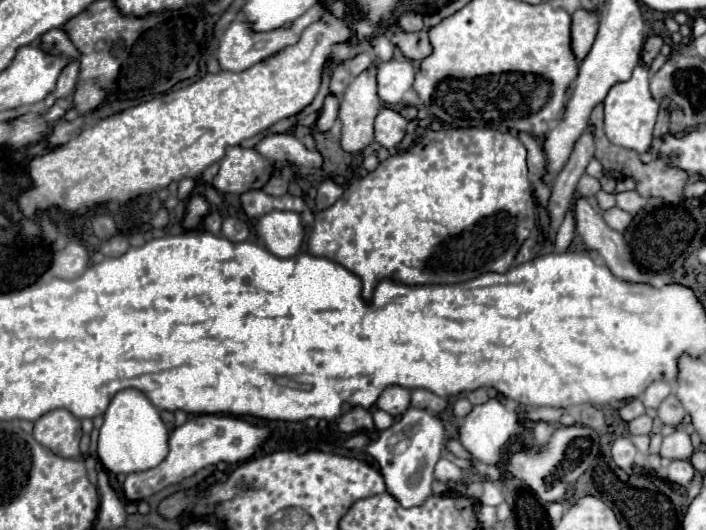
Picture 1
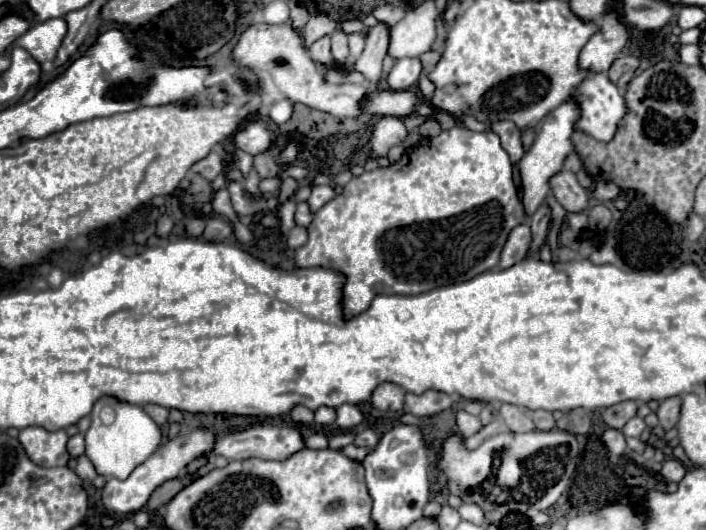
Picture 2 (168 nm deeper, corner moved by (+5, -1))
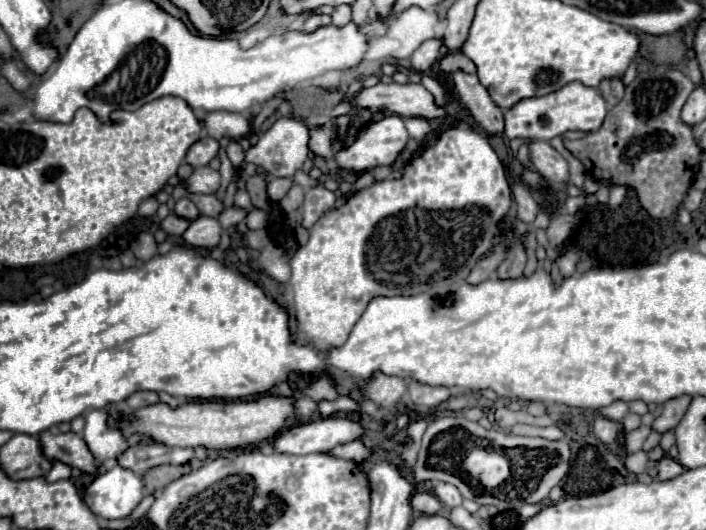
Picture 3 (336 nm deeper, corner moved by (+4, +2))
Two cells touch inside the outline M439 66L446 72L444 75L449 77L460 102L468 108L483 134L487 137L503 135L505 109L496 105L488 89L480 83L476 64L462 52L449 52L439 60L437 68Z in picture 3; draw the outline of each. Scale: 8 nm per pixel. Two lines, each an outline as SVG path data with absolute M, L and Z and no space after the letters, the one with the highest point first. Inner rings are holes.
M449 52L446 56L443 56L437 64L437 68L440 66L444 72L444 75L450 77L454 71L464 71L468 74L477 75L477 66L472 63L472 60L468 59L462 52Z
M454 71L449 79L460 97L460 102L468 108L483 134L487 137L493 134L503 135L505 109L492 100L488 89L480 83L478 75Z

